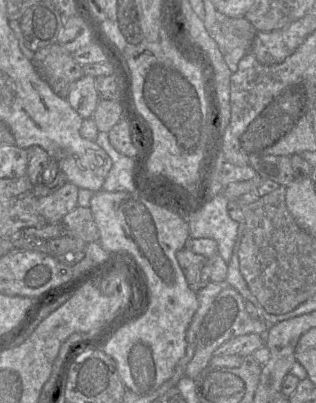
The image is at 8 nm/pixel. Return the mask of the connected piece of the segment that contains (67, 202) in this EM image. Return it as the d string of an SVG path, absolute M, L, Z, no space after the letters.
M66 182L57 191L37 199L37 212L45 224L60 223L67 213L78 206L78 190L76 185Z

